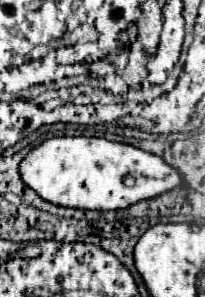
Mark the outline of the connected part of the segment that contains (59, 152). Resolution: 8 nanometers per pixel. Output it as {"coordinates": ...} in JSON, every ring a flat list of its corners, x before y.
{"coordinates":[[62,136,62,138,44,140,40,146,32,148,26,154,26,158,20,162,20,176,22,176,22,182,28,188,32,188,42,200,56,206,80,208,80,210,122,210,140,200,160,196,182,184,178,170,168,166,160,156,134,148,130,144,110,142,104,138,86,138,86,136,80,136,80,138]]}

